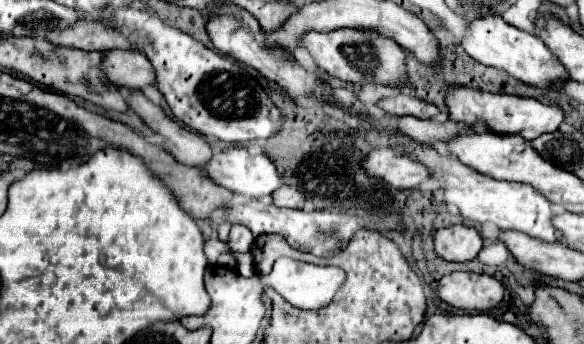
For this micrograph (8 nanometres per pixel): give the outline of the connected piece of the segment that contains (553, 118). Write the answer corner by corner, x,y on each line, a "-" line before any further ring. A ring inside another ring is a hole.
449,86
445,92
445,104
449,108
449,118
473,124
479,130
493,130
501,134
519,134
525,140
533,140
545,132
555,132
563,122
563,112
555,104
545,104
535,98
521,98
509,94
491,94
483,90
475,90
469,86

